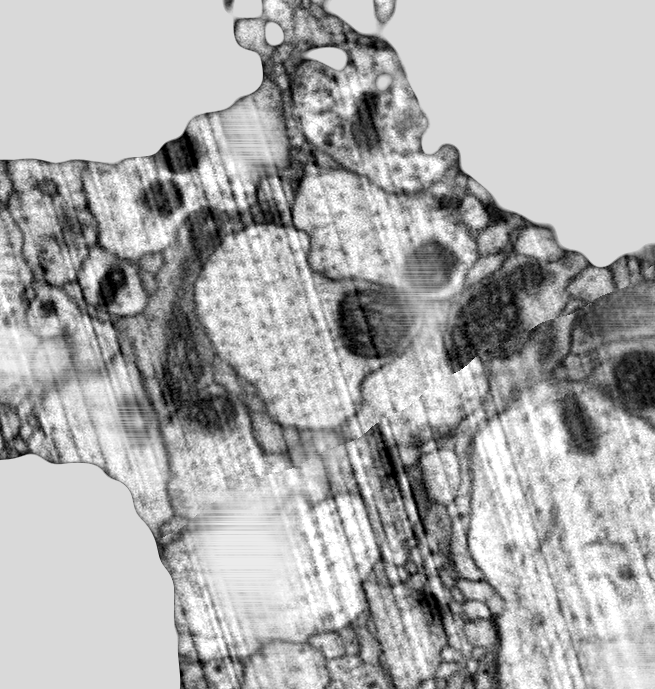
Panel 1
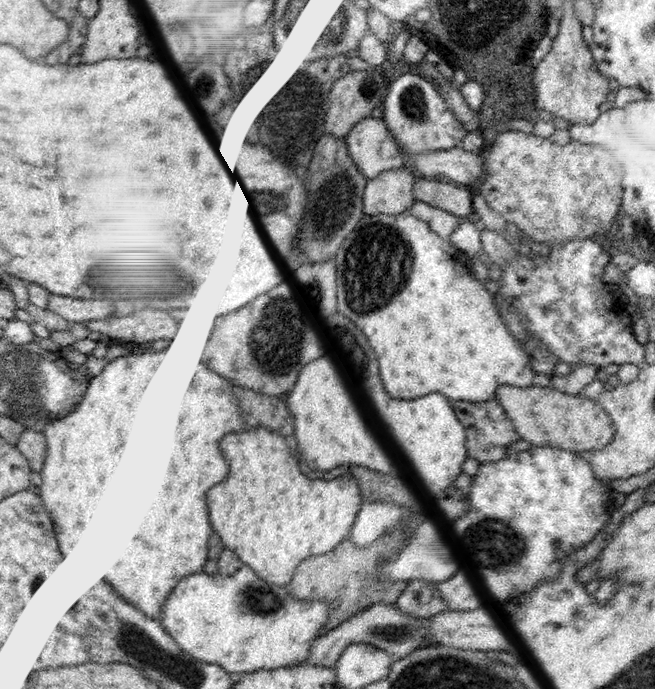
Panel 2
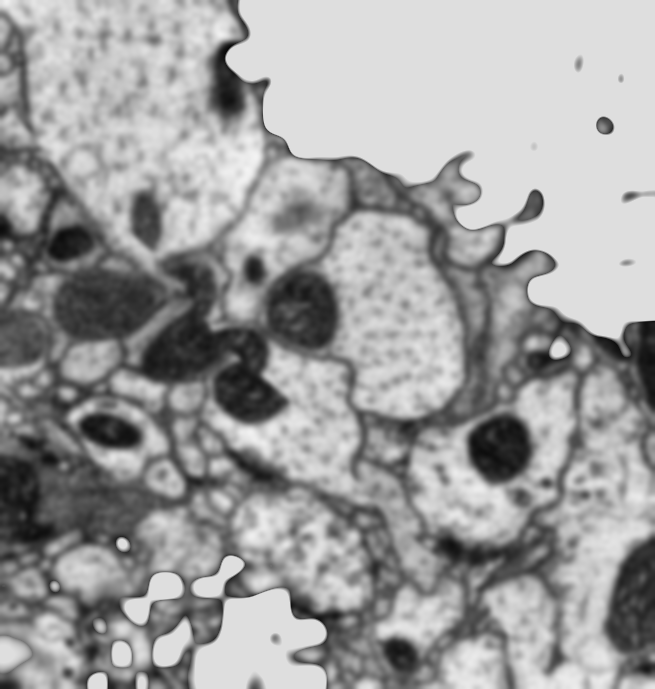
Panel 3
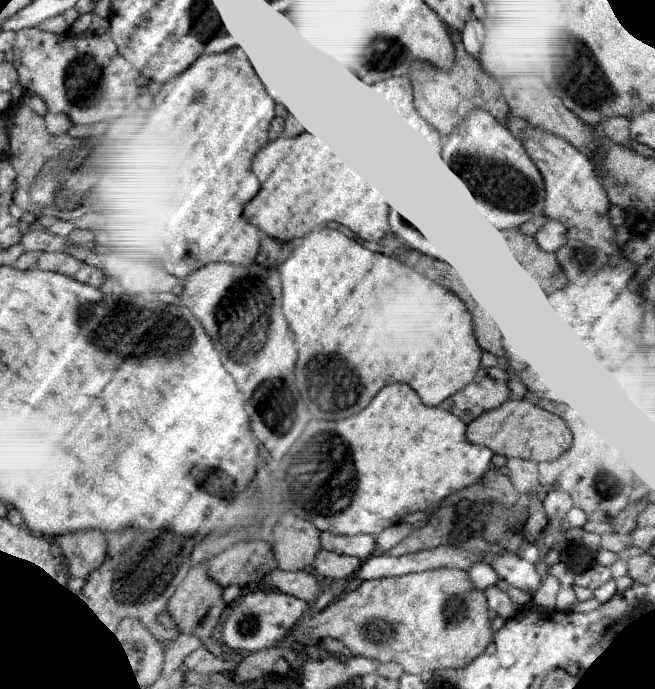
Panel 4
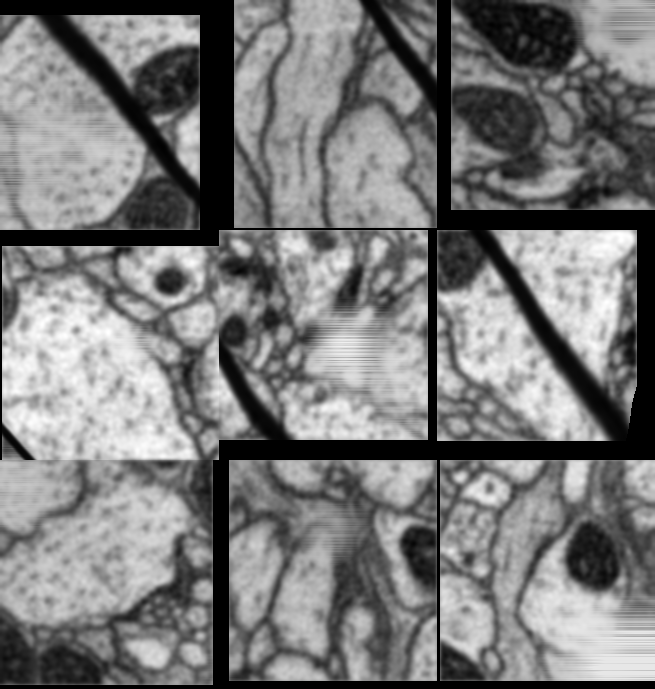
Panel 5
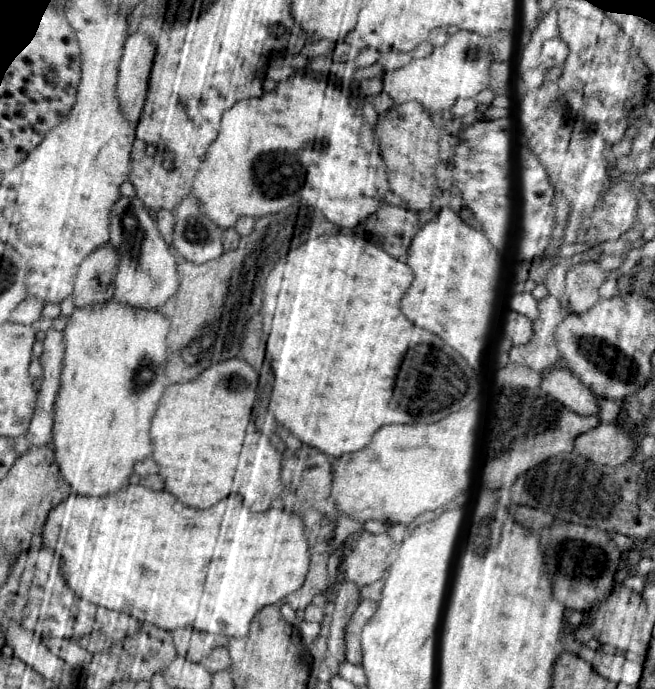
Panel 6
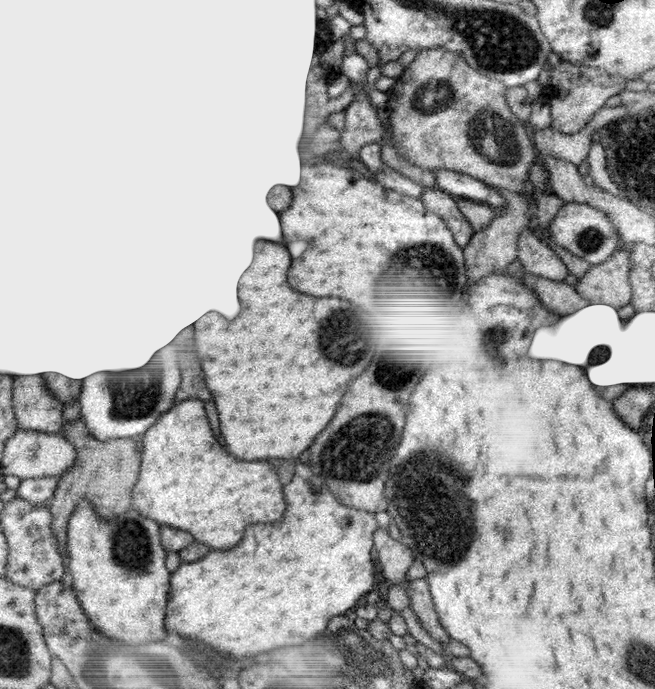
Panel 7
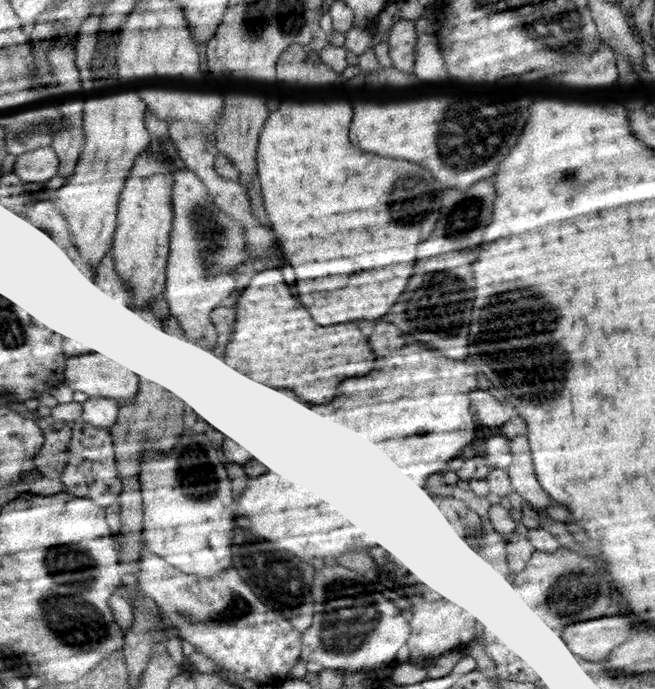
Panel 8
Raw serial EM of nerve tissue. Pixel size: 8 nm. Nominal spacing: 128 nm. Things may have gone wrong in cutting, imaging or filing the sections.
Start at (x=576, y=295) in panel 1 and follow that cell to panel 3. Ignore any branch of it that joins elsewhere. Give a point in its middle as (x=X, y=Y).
(x=92, y=360)

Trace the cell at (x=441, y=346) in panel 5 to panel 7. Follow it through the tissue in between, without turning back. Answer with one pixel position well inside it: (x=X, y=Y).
(x=421, y=601)

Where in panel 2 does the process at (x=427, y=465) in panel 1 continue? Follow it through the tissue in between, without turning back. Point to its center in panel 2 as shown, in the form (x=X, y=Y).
(x=145, y=325)

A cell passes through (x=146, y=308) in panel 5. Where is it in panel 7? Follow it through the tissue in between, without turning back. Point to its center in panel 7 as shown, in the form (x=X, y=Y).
(x=534, y=255)

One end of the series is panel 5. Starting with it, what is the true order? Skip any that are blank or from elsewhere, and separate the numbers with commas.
5, 8, 7, 4, 2, 3, 6, 1

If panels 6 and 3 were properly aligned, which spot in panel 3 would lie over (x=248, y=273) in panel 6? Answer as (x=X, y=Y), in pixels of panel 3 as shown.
(x=492, y=350)

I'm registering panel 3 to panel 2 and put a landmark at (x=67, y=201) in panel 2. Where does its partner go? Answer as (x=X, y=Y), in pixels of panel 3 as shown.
(x=148, y=40)

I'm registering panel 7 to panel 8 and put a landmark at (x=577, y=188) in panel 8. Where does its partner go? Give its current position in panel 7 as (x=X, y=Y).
(x=499, y=347)

